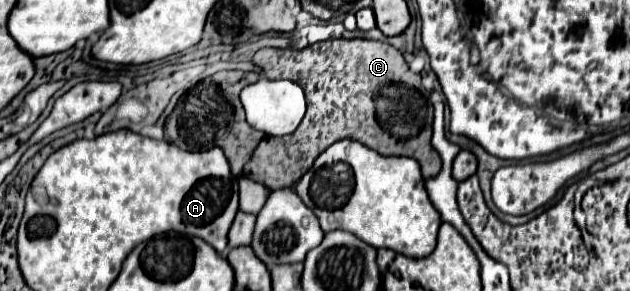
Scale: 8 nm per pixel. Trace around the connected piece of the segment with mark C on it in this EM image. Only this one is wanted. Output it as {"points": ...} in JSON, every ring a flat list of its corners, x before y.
{"points":[[364,38,326,40,324,48,340,48,340,52,348,56,348,68,356,72,356,80,368,88,368,96,372,96,372,112,376,112,376,124,372,124,372,144,376,144,376,150,380,154,406,154,416,158,424,178,440,172,440,154,430,144,434,106,428,100,428,92,422,88,420,74,414,74,408,68,402,52,386,42]]}

